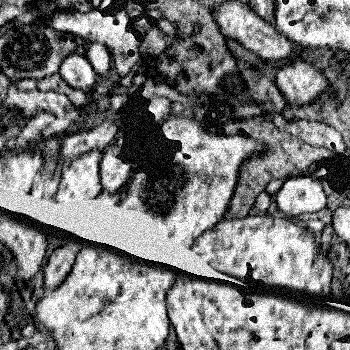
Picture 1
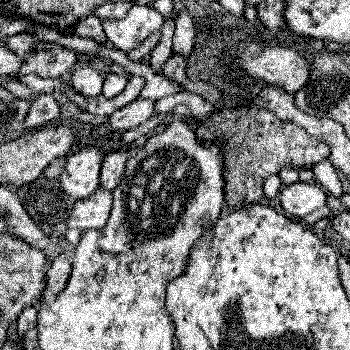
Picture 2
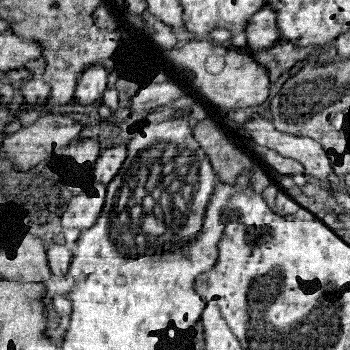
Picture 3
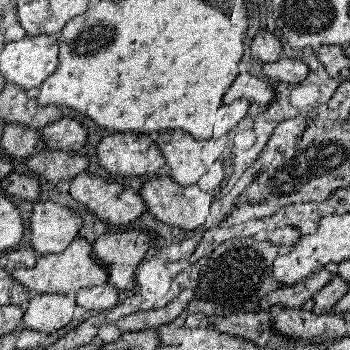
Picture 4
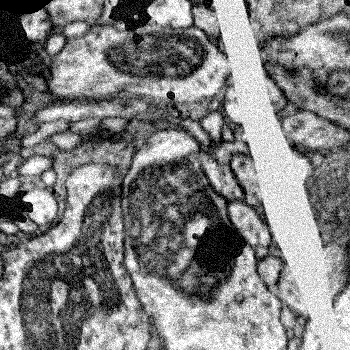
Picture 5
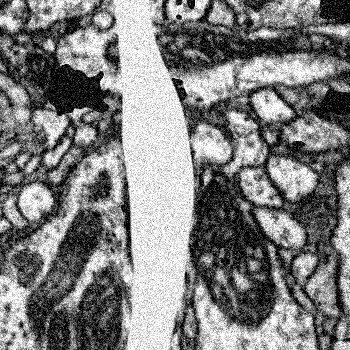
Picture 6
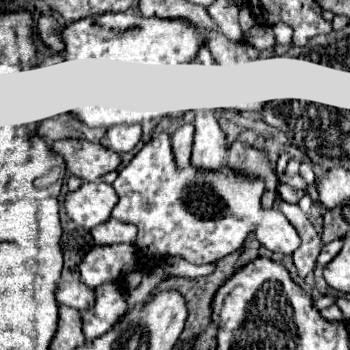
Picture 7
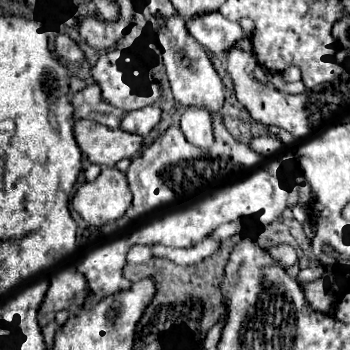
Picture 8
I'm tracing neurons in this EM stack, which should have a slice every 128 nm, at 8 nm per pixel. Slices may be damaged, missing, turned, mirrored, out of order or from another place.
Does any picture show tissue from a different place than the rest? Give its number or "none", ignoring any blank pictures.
4

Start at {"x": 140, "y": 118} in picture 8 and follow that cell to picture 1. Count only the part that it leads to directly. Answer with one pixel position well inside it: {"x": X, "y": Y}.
{"x": 77, "y": 71}

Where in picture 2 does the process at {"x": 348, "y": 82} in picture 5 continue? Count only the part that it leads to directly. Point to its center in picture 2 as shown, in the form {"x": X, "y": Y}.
{"x": 45, "y": 109}

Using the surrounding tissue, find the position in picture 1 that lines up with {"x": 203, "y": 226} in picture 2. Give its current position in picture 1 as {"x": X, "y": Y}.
{"x": 201, "y": 236}

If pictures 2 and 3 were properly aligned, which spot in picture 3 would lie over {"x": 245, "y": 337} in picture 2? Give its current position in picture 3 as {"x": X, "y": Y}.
{"x": 269, "y": 324}

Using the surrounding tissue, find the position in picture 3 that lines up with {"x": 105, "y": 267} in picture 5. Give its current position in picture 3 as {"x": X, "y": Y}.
{"x": 243, "y": 248}

